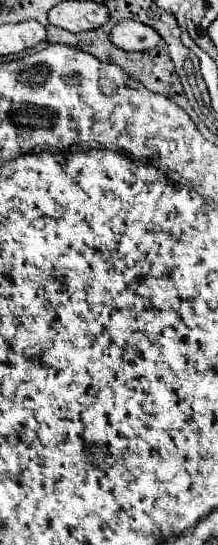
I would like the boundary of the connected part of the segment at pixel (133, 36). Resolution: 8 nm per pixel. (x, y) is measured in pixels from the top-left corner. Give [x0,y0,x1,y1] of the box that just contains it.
[110,19,162,51]

